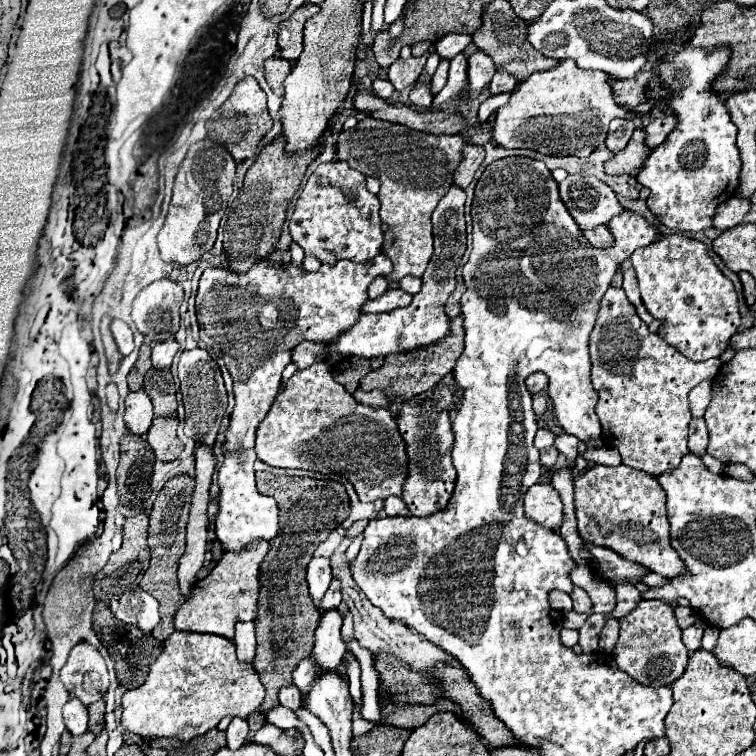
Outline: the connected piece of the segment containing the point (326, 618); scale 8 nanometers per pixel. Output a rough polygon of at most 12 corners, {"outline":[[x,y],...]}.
{"outline":[[338,609],[322,613],[312,657],[336,669],[346,653]]}

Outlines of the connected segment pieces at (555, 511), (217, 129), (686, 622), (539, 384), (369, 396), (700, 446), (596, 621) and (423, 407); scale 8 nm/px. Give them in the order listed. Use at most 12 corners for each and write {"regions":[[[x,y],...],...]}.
{"regions":[[[550,483],[524,495],[526,517],[560,529],[564,503]],[[242,79],[208,119],[208,139],[238,163],[272,129],[266,93]],[[674,607],[678,627],[690,627],[696,619],[692,607]],[[532,373],[526,377],[530,393],[542,393],[548,387],[544,373]],[[354,391],[356,401],[370,407],[388,407],[388,399],[380,391]],[[704,419],[690,421],[688,447],[702,455],[708,445]],[[594,613],[578,629],[584,655],[598,651],[598,637],[606,621]],[[430,401],[404,403],[402,499],[416,517],[454,491],[452,423]]]}

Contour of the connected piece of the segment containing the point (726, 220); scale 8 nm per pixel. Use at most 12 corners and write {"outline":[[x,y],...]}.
{"outline":[[734,195],[716,213],[714,227],[732,229],[750,211],[750,199]]}

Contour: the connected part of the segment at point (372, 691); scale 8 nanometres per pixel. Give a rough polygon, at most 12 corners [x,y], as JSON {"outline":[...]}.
{"outline":[[356,639],[348,649],[362,667],[362,717],[378,723],[378,673],[374,655]]}

